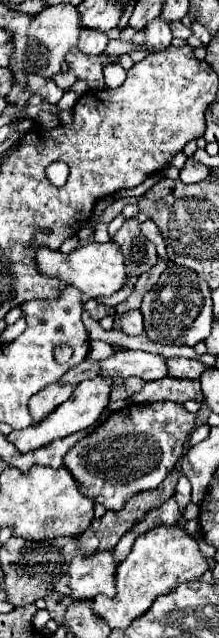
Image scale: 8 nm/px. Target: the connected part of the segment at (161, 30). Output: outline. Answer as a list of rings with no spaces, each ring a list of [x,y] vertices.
[[[153,19],[145,29],[145,45],[149,51],[165,51],[171,47],[171,29],[163,19]]]

